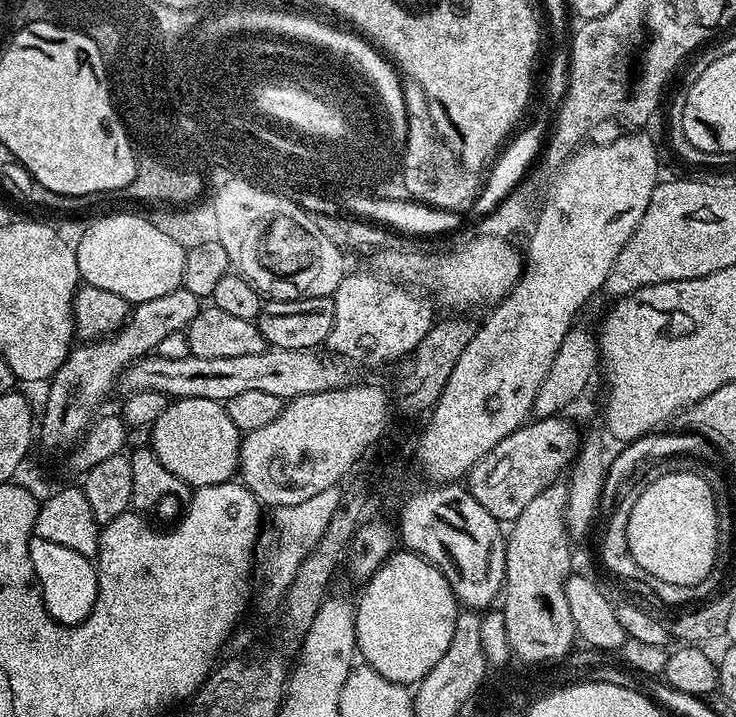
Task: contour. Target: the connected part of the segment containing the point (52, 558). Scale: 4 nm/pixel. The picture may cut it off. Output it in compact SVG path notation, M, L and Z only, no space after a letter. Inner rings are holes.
M32 535L28 539L30 562L34 567L36 583L47 612L59 624L78 625L92 612L97 600L97 572L95 563L68 546L49 542L41 536Z

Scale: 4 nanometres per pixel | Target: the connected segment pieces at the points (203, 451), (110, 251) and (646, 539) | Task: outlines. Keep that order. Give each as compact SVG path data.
M176 398L152 424L152 453L180 481L195 490L227 484L237 475L242 433L230 422L223 403L210 398Z
M116 212L113 216L104 216L101 220L96 220L84 233L80 236L80 241L75 241L76 261L78 262L78 270L80 271L80 279L84 284L90 286L98 286L98 290L110 290L110 294L118 294L123 300L128 301L129 305L135 306L140 303L148 302L152 298L159 298L164 294L170 294L176 288L182 285L182 270L184 269L184 253L185 249L178 242L170 238L170 235L164 234L154 226L147 215L135 216L132 212Z
M672 472L650 482L634 510L630 510L628 541L634 562L638 562L646 574L678 586L709 579L716 564L716 543L720 540L720 520L716 512L717 495L697 473Z

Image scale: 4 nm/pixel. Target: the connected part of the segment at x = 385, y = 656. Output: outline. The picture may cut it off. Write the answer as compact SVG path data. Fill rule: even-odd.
M407 550L393 551L392 555L384 561L383 566L375 572L372 577L363 585L364 593L360 596L360 604L355 605L356 610L356 650L361 660L367 667L372 668L378 674L382 674L382 678L386 678L395 684L403 684L405 686L415 686L424 679L426 674L430 674L430 670L434 670L434 666L438 666L438 658L442 658L442 654L446 654L446 650L450 646L450 638L454 638L454 626L458 615L458 601L455 594L450 590L450 586L446 582L446 578L431 564L429 560L423 556L416 555L415 552Z

